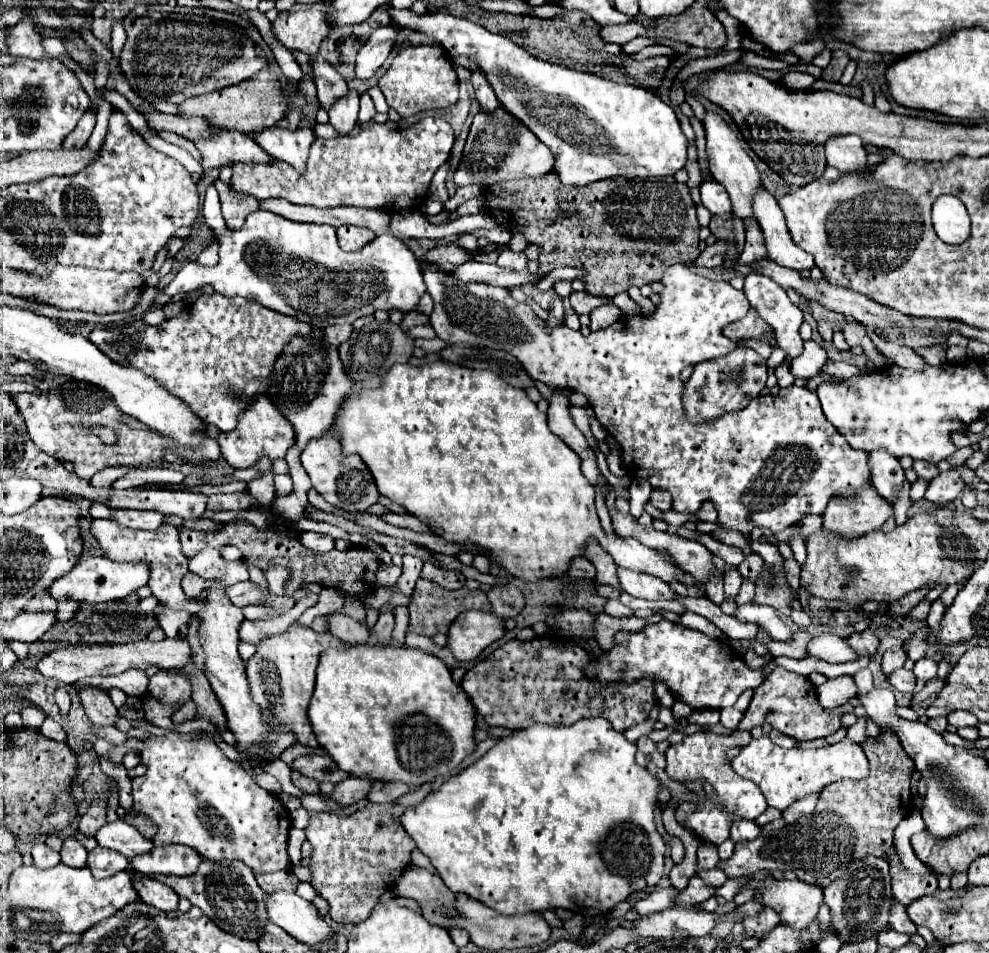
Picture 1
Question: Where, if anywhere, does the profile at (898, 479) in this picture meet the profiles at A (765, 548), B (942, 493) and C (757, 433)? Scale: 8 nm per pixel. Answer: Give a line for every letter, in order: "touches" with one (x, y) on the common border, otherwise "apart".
A: apart
B: apart
C: touches (869, 468)

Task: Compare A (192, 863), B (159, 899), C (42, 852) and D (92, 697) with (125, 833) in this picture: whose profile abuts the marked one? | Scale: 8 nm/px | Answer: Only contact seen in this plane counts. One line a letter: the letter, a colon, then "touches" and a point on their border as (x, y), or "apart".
A: touches (141, 854)
B: apart
C: apart
D: apart

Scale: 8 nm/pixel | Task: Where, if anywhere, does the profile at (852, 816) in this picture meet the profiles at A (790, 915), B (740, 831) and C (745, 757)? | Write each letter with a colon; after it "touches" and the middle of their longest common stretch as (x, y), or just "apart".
A: touches (810, 883)
B: touches (747, 840)
C: touches (849, 778)

